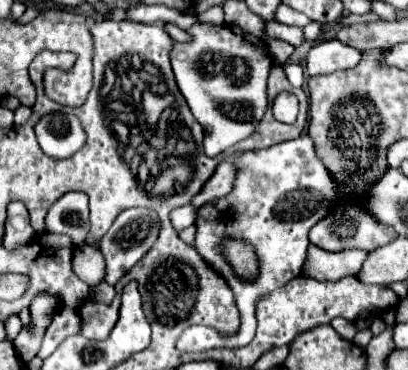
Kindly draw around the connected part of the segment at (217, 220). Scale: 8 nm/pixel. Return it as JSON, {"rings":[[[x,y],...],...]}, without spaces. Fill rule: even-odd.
{"rings":[[[301,135],[297,139],[277,143],[261,151],[243,153],[235,159],[235,165],[239,169],[235,189],[227,197],[211,201],[197,211],[195,247],[201,257],[205,257],[205,261],[209,261],[229,281],[241,315],[241,329],[233,337],[221,337],[213,327],[193,325],[185,329],[181,341],[177,341],[177,349],[181,349],[183,353],[207,351],[213,347],[233,349],[247,345],[257,329],[257,301],[283,287],[293,277],[301,275],[301,267],[307,259],[309,229],[317,221],[333,213],[335,201],[341,199],[341,187],[333,179],[321,157],[317,157],[317,145],[313,145],[309,135]],[[223,239],[243,239],[253,247],[259,267],[259,273],[253,281],[241,283],[241,279],[233,273],[233,267],[221,253]]]}

